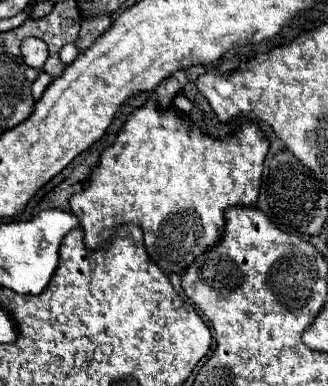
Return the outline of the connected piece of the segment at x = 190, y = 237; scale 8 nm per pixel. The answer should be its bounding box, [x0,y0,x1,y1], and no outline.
[70,102,268,274]

